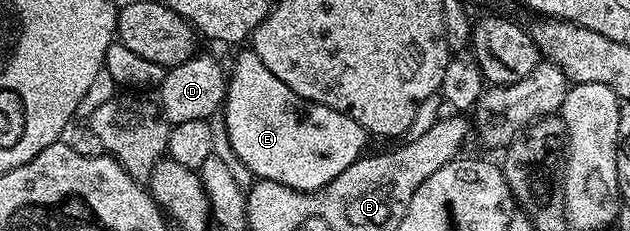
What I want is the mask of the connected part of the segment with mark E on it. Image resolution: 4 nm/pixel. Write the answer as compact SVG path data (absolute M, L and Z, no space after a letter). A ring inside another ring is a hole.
M243 47L238 50L227 78L227 96L221 108L221 118L227 129L227 143L234 160L245 166L252 178L272 180L273 183L284 184L297 192L313 193L325 187L337 178L350 164L364 156L369 142L369 134L349 115L341 115L341 111L333 111L333 107L318 105L316 101L306 101L297 95L261 59L257 59L255 50Z

